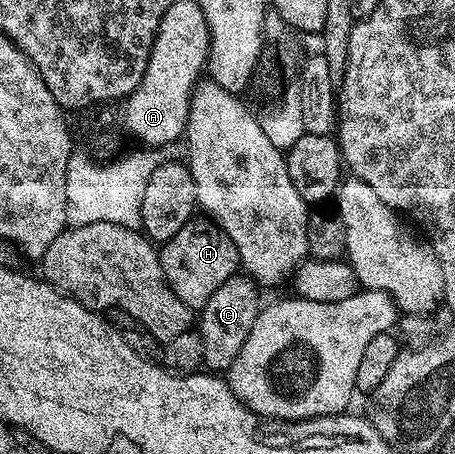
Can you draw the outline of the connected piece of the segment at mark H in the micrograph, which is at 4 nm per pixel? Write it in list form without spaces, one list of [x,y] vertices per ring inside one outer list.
[[[204,216],[191,218],[170,241],[159,247],[158,253],[164,279],[168,281],[172,291],[187,306],[193,308],[204,307],[206,300],[210,300],[210,296],[214,296],[214,292],[218,292],[218,288],[222,288],[222,284],[226,284],[226,280],[233,278],[240,266],[238,248],[234,248],[234,240],[230,240],[230,236],[226,236],[226,232],[221,226],[217,226],[215,222]]]

